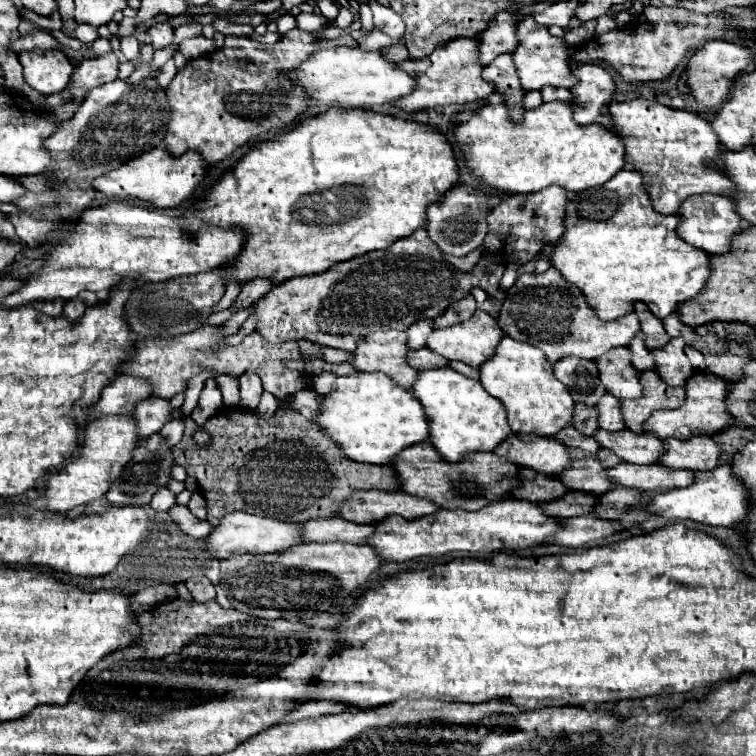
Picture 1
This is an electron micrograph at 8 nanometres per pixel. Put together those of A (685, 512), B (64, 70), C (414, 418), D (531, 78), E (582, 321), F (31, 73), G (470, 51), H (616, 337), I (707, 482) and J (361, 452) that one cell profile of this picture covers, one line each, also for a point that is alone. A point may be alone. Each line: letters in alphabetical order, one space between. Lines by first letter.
A I
B F
C J
D
E H
G

